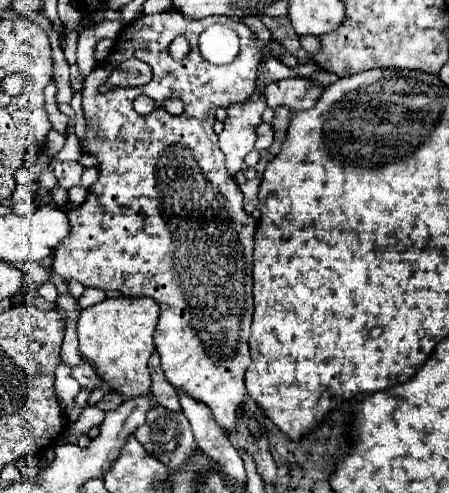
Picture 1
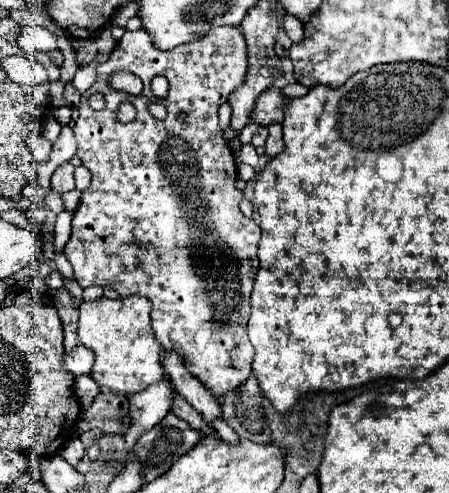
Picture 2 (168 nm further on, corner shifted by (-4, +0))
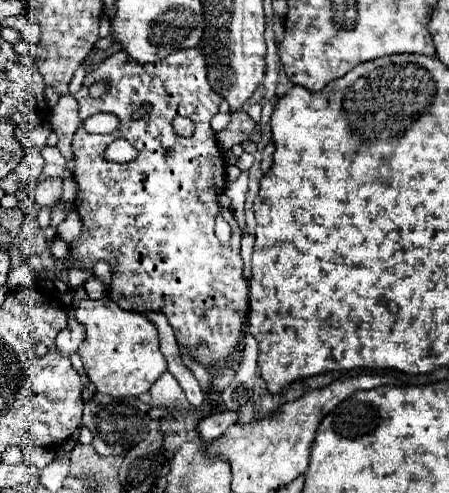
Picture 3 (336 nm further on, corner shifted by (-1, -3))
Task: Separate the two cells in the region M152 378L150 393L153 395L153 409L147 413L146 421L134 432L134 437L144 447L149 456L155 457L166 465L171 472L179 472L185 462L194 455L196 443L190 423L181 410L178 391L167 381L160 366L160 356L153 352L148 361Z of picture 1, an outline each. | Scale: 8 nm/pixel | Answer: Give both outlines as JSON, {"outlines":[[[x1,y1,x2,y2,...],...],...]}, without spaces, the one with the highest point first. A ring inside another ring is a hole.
{"outlines":[[[153,352,148,361,152,378,150,393,155,405,161,405,172,411,182,411,178,391,167,381,160,366,160,356]],[[154,405,153,409,149,410,145,423,135,430,134,437,149,456,161,461,171,472,179,472,185,462,194,455,194,448,196,448,186,415,182,411,172,411,161,405]]]}

